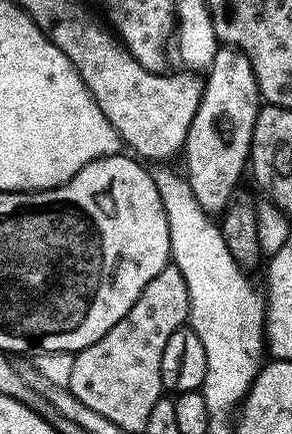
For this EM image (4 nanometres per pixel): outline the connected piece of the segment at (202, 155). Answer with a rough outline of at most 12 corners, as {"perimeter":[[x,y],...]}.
{"perimeter":[[221,45],[182,151],[188,191],[223,215],[250,166],[260,89]]}

